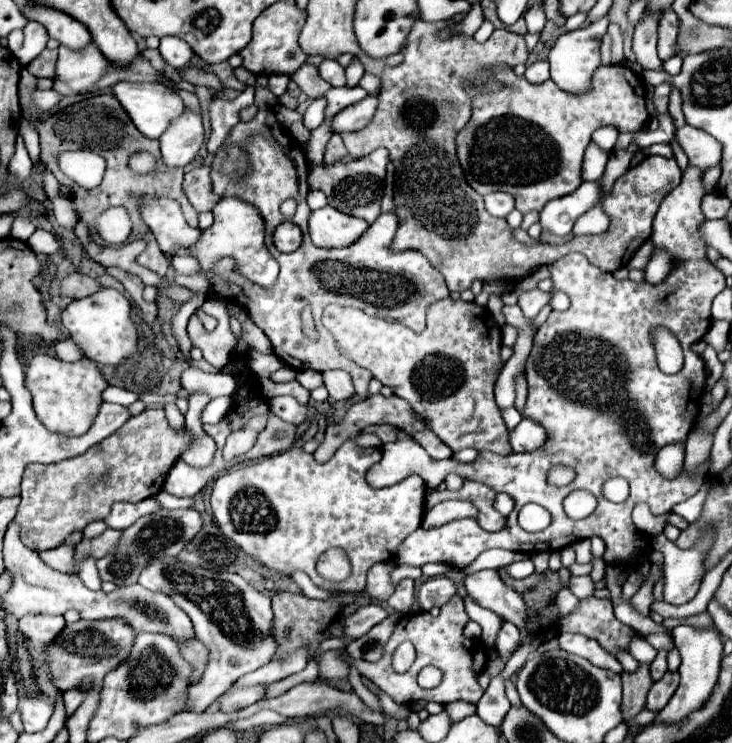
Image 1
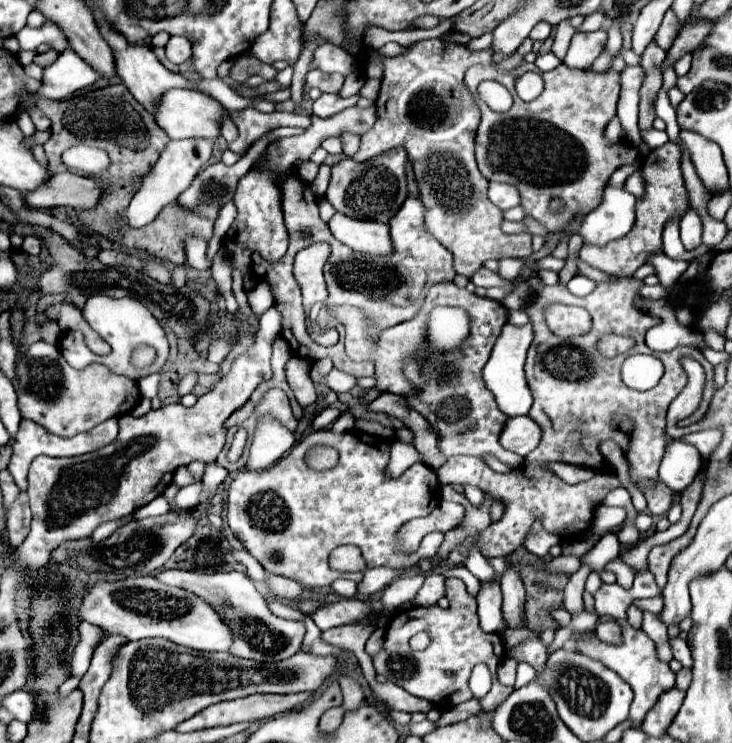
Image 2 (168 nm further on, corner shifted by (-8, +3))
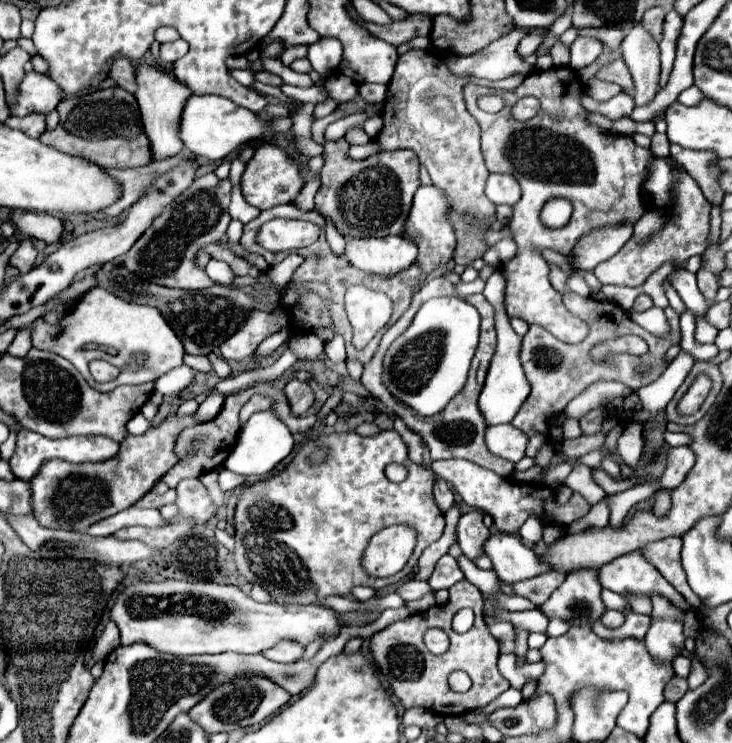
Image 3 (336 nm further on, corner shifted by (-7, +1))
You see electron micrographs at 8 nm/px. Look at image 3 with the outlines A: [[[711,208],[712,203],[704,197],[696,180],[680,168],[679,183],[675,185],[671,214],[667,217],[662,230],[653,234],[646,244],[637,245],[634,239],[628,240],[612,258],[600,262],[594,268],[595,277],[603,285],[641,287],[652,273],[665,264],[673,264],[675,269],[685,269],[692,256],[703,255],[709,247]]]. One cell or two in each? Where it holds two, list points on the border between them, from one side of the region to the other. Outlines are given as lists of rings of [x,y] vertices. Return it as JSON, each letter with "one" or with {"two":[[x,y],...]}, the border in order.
{"A":"one"}

